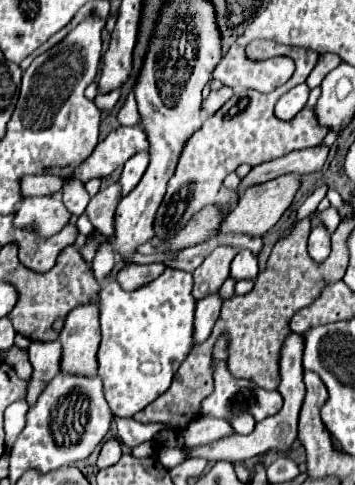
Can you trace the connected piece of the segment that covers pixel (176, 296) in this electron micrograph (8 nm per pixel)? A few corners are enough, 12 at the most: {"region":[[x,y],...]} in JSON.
{"region":[[193,276],[99,294],[99,378],[129,418],[193,346]]}

